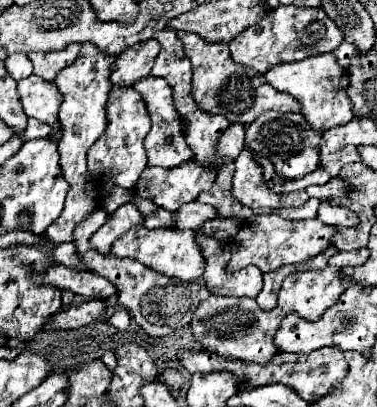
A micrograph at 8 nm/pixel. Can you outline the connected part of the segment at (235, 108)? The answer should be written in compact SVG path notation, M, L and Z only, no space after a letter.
M177 33L177 35L183 43L185 55L193 65L193 97L201 109L221 113L229 119L229 123L243 123L243 125L251 123L257 115L269 109L283 113L301 113L301 103L297 103L297 99L281 91L273 91L273 87L265 83L261 73L231 61L227 43L205 43L205 39L193 33Z

